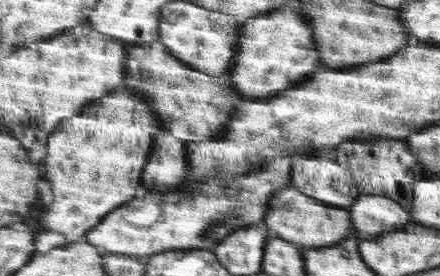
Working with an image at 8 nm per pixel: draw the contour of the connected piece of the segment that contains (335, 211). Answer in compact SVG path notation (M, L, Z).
M295 186L276 190L269 200L270 207L263 220L271 238L280 238L300 248L320 249L340 244L353 236L356 227L347 208L333 207L302 194Z

